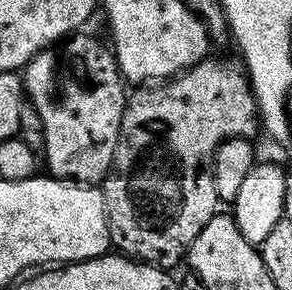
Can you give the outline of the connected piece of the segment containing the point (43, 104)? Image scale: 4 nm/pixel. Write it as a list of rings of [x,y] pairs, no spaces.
[[[73,34],[40,53],[22,69],[22,88],[32,108],[38,110],[38,118],[44,123],[44,147],[42,164],[47,175],[58,180],[71,180],[77,184],[99,185],[107,176],[114,150],[118,146],[118,134],[122,126],[122,114],[126,103],[125,81],[116,65],[115,55],[107,43],[96,36]]]

